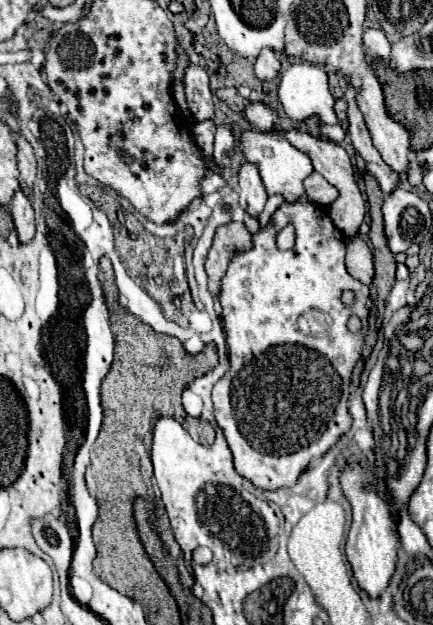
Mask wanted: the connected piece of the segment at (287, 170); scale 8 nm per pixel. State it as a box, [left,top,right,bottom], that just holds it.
[240,129,318,205]

